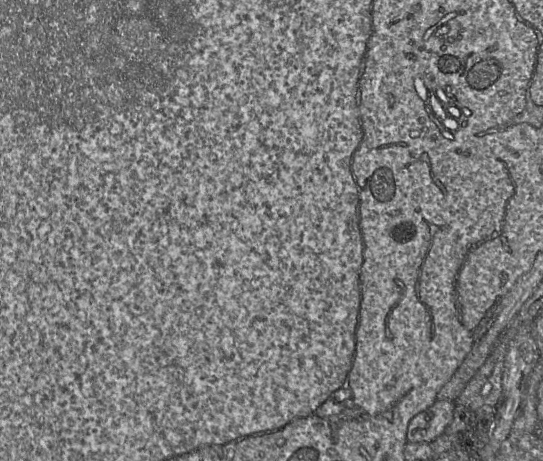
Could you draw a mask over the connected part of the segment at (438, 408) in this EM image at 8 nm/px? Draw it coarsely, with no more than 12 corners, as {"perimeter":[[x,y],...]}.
{"perimeter":[[436,400],[408,424],[407,442],[431,443],[451,424],[455,401]]}

